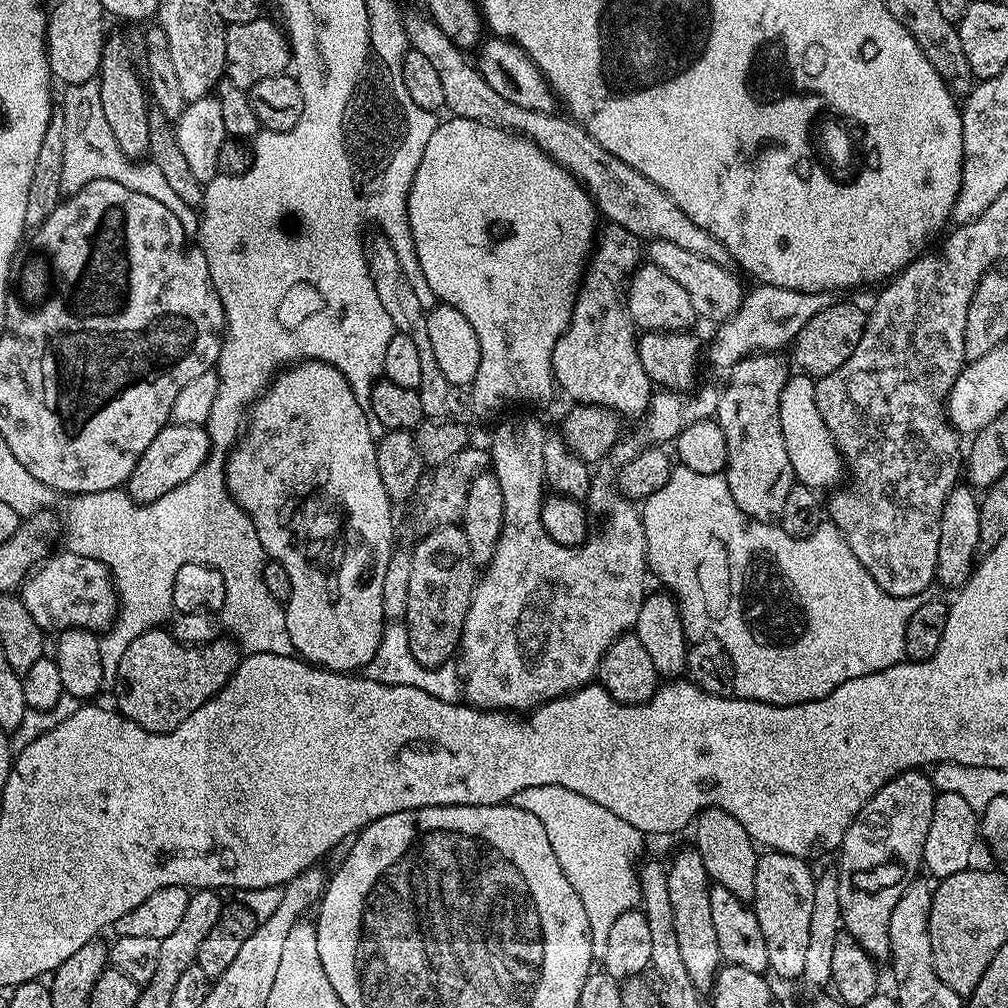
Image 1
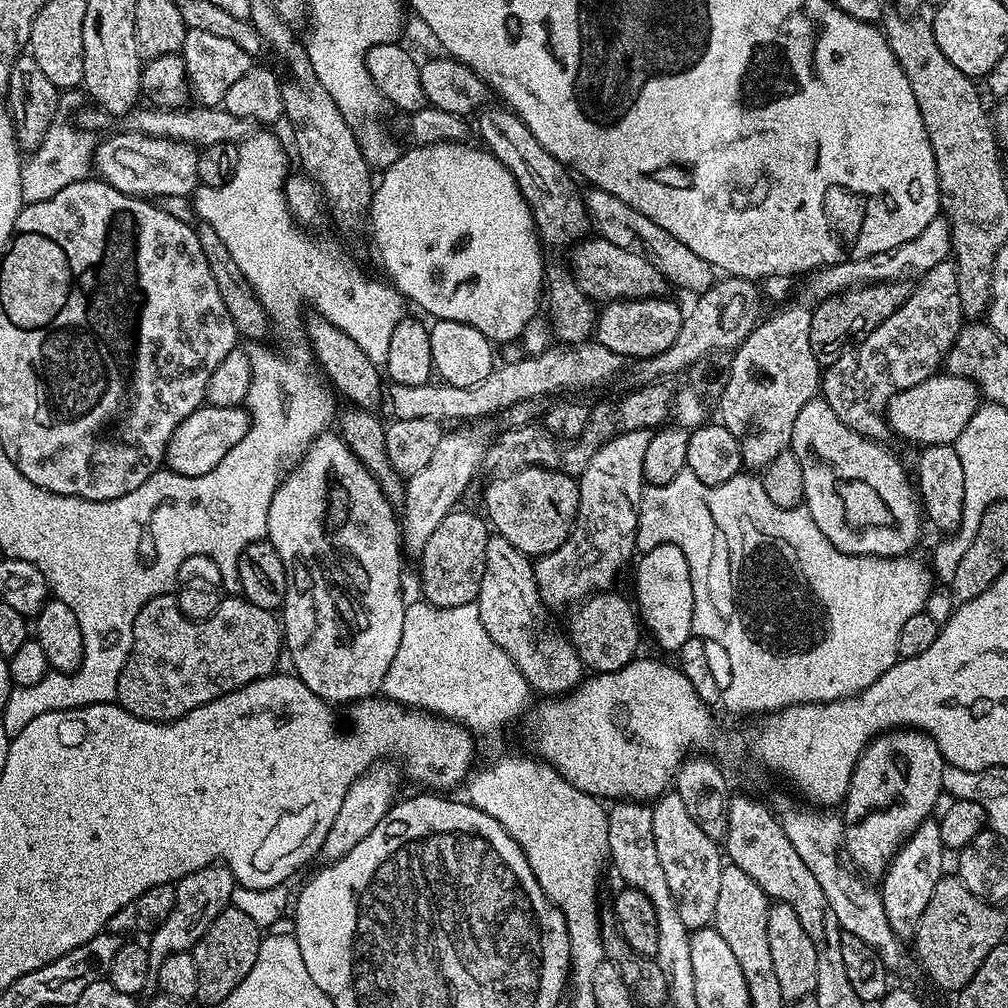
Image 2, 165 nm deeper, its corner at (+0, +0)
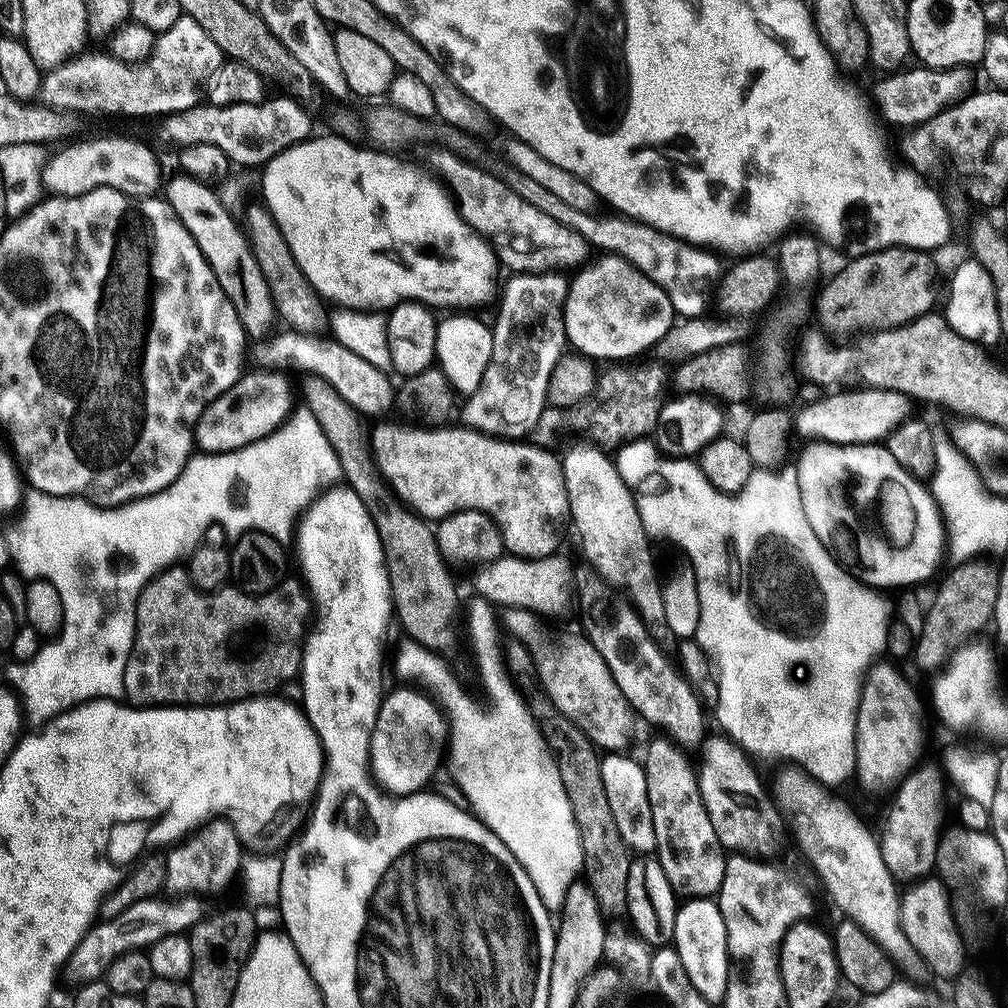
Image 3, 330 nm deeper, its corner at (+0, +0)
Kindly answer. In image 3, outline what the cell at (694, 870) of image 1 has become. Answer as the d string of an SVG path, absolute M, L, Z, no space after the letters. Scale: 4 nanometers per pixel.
M656 734L642 755L646 795L650 798L650 815L654 817L654 855L662 870L666 870L677 897L712 898L722 886L726 850L718 842L718 834L714 834L710 814L706 814L697 769L685 756L685 749L664 734Z

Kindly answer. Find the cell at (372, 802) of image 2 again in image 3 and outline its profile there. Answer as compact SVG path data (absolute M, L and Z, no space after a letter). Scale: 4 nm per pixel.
M400 686L380 702L378 718L368 747L372 779L395 798L427 789L436 772L436 739L445 735L446 718L435 699L416 686Z

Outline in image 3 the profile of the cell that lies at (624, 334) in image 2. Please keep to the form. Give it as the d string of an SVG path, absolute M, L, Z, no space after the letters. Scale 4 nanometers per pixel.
M604 254L601 260L593 259L585 263L571 277L568 293L564 298L564 338L569 345L572 344L577 353L587 357L593 362L628 362L633 358L640 358L644 351L655 349L656 343L671 330L677 319L674 306L670 306L670 298L646 274L642 274L630 262L621 256Z

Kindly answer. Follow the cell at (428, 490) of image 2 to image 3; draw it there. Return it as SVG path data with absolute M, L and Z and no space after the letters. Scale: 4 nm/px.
M563 271L521 272L509 275L509 280L502 286L500 313L496 316L496 324L492 329L492 353L486 366L486 374L482 374L482 382L478 382L478 390L467 397L464 404L463 423L475 432L485 432L487 436L498 436L501 440L520 440L527 434L535 433L538 418L548 404L548 387L550 386L550 370L560 361L566 352L564 338L564 298L568 293L569 277Z

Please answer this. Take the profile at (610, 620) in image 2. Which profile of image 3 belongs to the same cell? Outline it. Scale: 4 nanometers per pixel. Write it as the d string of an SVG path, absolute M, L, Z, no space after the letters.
M511 554L499 556L497 560L475 569L476 577L472 580L476 587L475 595L503 609L527 608L529 612L541 617L560 616L571 604L573 607L574 576L573 573L568 573L566 561L556 559L555 555L543 556L541 560L527 560Z

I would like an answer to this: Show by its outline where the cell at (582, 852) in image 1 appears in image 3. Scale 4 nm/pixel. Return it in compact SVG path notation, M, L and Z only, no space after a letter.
M472 598L469 604L467 601L466 612L467 608L468 640L476 655L476 672L488 698L488 708L468 696L440 657L443 655L416 640L401 639L396 648L396 672L404 679L401 681L415 682L427 689L446 713L446 728L450 736L452 732L456 780L461 794L468 799L467 807L495 836L502 838L506 850L514 854L530 882L534 882L542 906L548 913L556 914L564 907L566 890L577 883L584 867L580 830L574 822L556 759L549 752L521 689L506 671L502 648L496 645L498 620L492 617L493 605Z

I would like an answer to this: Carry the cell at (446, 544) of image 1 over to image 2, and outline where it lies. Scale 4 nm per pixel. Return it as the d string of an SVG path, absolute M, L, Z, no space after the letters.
M454 510L442 518L441 524L430 534L426 550L418 558L420 584L424 587L423 599L435 608L449 608L471 604L482 586L482 574L486 570L486 542L490 524L479 511Z

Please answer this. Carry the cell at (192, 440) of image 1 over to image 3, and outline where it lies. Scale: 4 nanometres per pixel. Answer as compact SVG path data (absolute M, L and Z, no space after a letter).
M252 370L252 373L241 375L240 380L230 390L226 390L198 418L194 429L194 444L201 453L210 456L220 456L223 452L233 452L239 448L250 446L262 438L266 438L280 424L288 418L289 412L294 407L292 401L292 388L288 385L285 373L280 370Z

